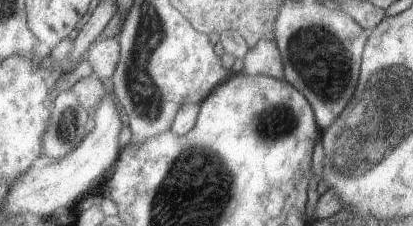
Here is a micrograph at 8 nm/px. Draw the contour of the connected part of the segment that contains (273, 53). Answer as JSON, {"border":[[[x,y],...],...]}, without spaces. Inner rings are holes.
{"border":[[[272,39],[260,40],[254,47],[249,48],[244,57],[244,67],[241,71],[248,75],[270,75],[283,79],[284,66],[278,45]]]}

